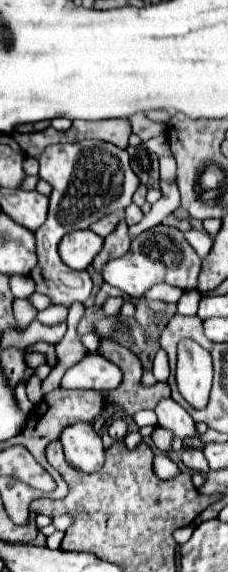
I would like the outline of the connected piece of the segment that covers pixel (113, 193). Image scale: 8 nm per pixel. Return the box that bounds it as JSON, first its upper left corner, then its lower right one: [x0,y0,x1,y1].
[31,140,139,306]

